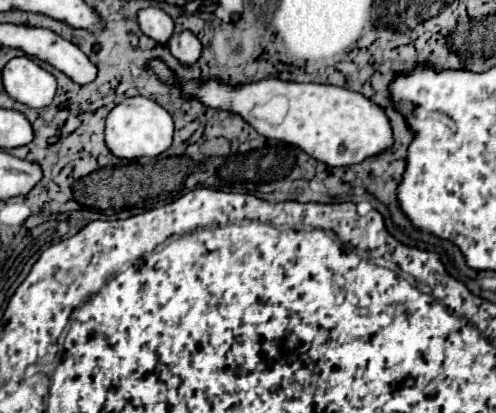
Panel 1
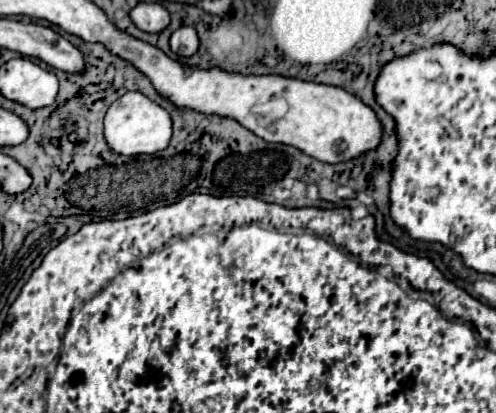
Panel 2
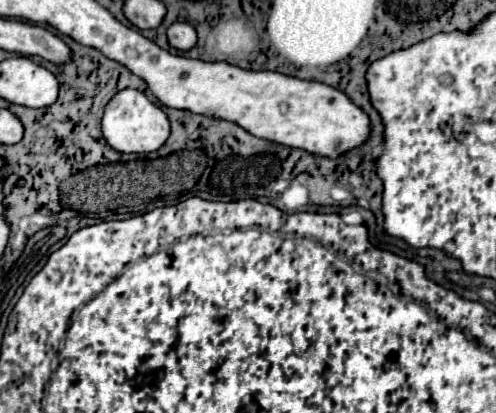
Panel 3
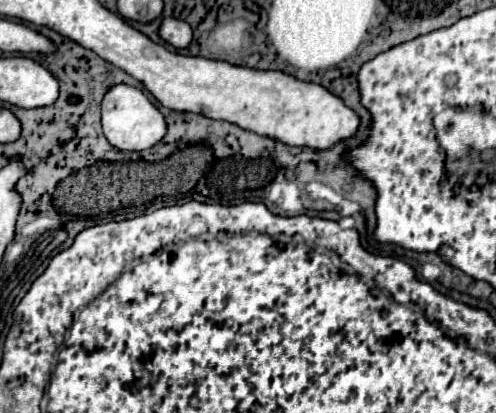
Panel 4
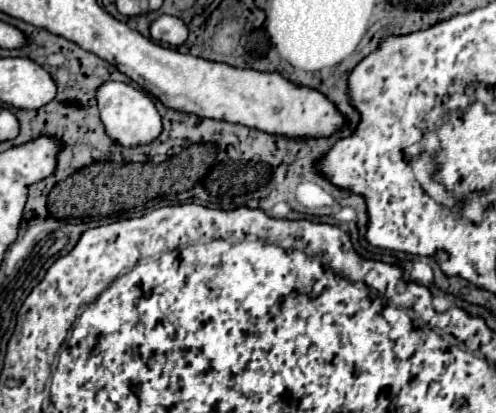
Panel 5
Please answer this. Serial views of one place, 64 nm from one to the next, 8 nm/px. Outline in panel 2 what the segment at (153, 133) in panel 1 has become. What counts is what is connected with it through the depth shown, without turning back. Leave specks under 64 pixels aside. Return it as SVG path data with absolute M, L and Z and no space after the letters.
M126 92L106 112L104 138L106 138L108 146L116 154L124 154L124 156L158 154L170 144L172 120L170 120L170 114L162 106L158 106L156 102L152 102L144 94L140 94L140 92Z

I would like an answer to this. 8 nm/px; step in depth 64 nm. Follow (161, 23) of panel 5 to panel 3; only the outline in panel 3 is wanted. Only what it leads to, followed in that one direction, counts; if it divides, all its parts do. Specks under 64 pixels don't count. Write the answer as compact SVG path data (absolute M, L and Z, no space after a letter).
M176 22L168 30L168 42L178 52L188 52L190 48L196 46L196 30L190 24Z

